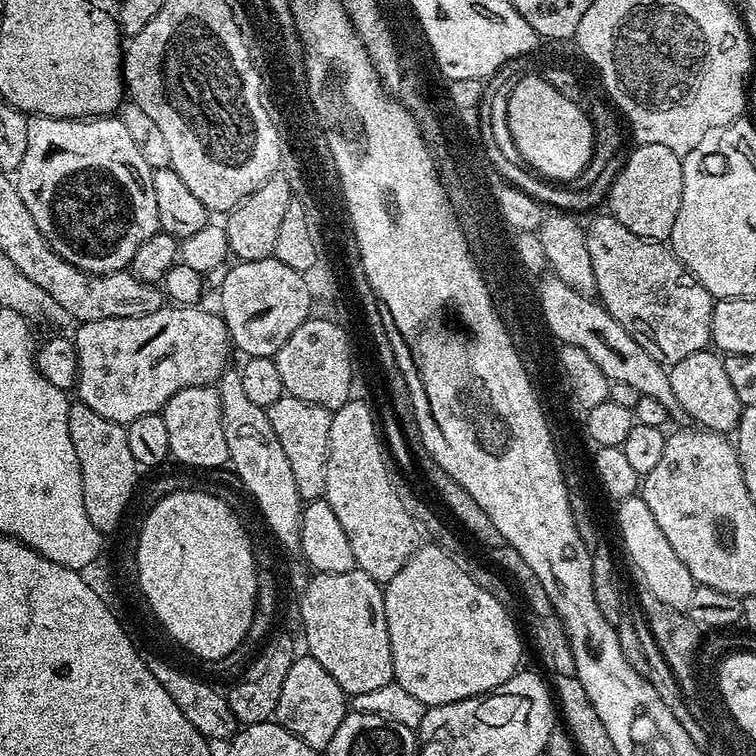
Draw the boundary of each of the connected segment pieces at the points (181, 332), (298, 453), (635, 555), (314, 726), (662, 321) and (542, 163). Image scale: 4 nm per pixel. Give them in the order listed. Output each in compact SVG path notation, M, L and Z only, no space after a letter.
M162 306L141 316L83 321L74 335L78 358L74 392L80 395L77 396L79 403L90 406L90 410L102 414L102 418L110 418L110 422L126 426L134 422L134 418L142 418L142 414L160 412L178 390L203 384L215 385L229 367L230 341L223 316L212 312L207 312L204 306Z
M285 394L266 411L294 472L298 494L304 502L321 499L326 490L326 466L330 450L330 422L333 409L302 402L302 398Z
M643 495L627 496L615 505L616 524L620 527L620 540L624 543L624 552L632 559L632 568L640 575L640 580L652 591L652 600L664 603L678 612L684 612L690 606L690 598L698 587L696 580L686 570L682 558L674 554L674 546L662 534L650 506L646 506Z
M297 655L282 681L282 694L278 694L275 723L290 730L290 734L294 734L302 742L306 742L306 746L320 754L328 749L330 738L334 738L338 726L342 726L342 718L349 711L350 700L344 695L342 686L338 686L338 682L334 682L330 674L326 674L326 669L313 656Z
M611 214L596 216L587 221L586 246L590 250L590 264L594 266L596 292L599 303L628 331L630 338L658 363L671 366L682 362L689 354L709 347L712 339L712 306L714 297L684 267L671 247L654 240L644 240L626 230Z
M540 74L522 75L511 85L508 93L512 98L510 134L519 159L532 172L552 182L572 182L568 180L582 175L590 165L588 124L584 124L584 116L580 116L568 100L560 100L560 96L548 88L548 81Z

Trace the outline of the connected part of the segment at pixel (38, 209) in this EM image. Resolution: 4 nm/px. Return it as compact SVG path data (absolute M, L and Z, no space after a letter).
M29 115L26 126L26 154L14 173L16 189L26 202L42 238L83 272L122 272L131 265L138 246L160 231L158 205L154 202L153 169L146 166L130 130L115 115L63 120L53 116Z

